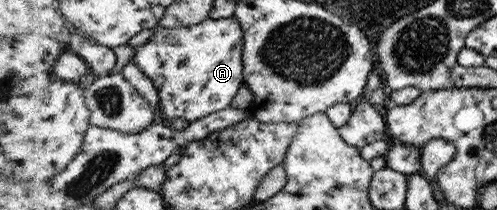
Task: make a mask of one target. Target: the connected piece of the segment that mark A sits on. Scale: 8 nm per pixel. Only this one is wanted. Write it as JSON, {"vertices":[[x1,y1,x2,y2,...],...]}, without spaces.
{"vertices":[[237,16,223,19,209,18,197,25,173,29,159,26,149,43,137,47,137,52,131,62,137,62,142,71,160,89,162,115,166,117,168,125,181,118,193,123,208,115,229,109,233,99,241,91,241,87,246,85,245,42,245,30]]}

